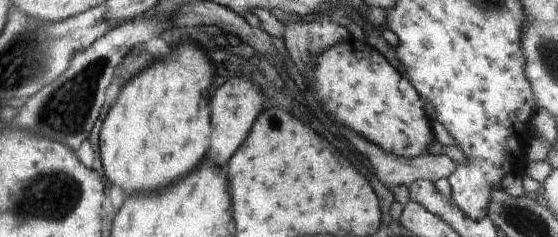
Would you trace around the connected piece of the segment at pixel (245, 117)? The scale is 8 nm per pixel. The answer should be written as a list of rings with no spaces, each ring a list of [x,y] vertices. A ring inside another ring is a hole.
[[[242,75],[226,81],[216,89],[213,95],[214,97],[211,97],[210,103],[208,103],[213,132],[210,135],[211,140],[206,157],[210,161],[214,161],[216,167],[221,167],[228,163],[234,152],[244,143],[246,136],[252,129],[252,124],[262,112],[262,95],[252,79],[246,79]]]

